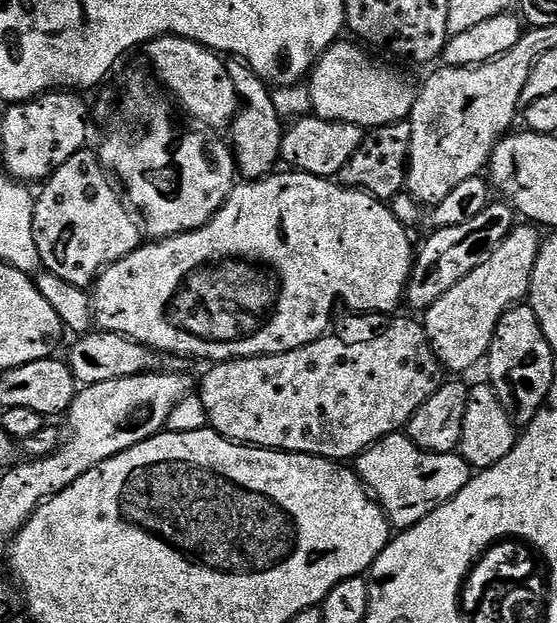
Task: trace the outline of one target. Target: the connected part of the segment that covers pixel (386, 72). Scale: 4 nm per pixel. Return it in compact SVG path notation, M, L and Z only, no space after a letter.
M341 38L331 44L310 73L306 87L310 90L312 112L322 120L353 124L365 130L408 120L416 101L417 85L412 85L390 65L379 64L367 47L347 39Z

